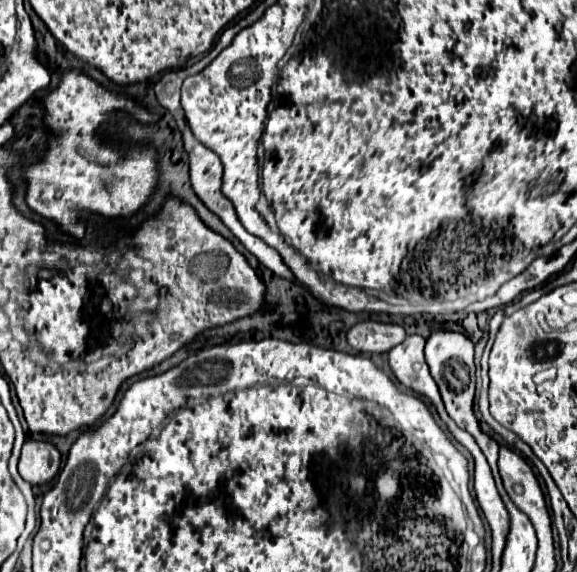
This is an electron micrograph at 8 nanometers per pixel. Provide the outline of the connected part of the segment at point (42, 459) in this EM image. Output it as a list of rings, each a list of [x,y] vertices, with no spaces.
[[[28,440],[22,446],[22,456],[18,462],[20,476],[32,486],[50,482],[60,470],[60,452],[42,440]]]

